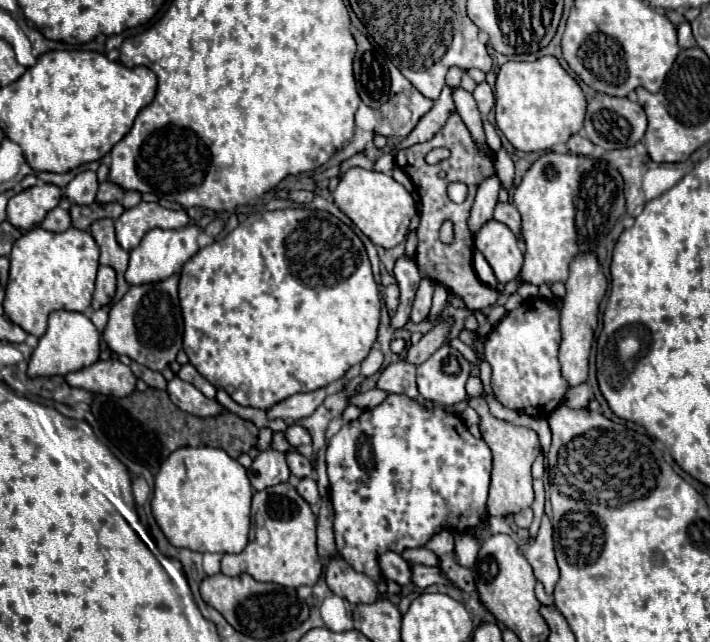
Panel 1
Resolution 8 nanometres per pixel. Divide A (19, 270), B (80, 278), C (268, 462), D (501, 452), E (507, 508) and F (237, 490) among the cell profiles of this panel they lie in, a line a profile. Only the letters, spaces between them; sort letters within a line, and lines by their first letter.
A B
C
D E
F

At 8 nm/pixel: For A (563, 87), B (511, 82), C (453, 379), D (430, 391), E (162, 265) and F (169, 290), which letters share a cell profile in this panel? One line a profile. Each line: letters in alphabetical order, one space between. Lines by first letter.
A B
C D
E
F

